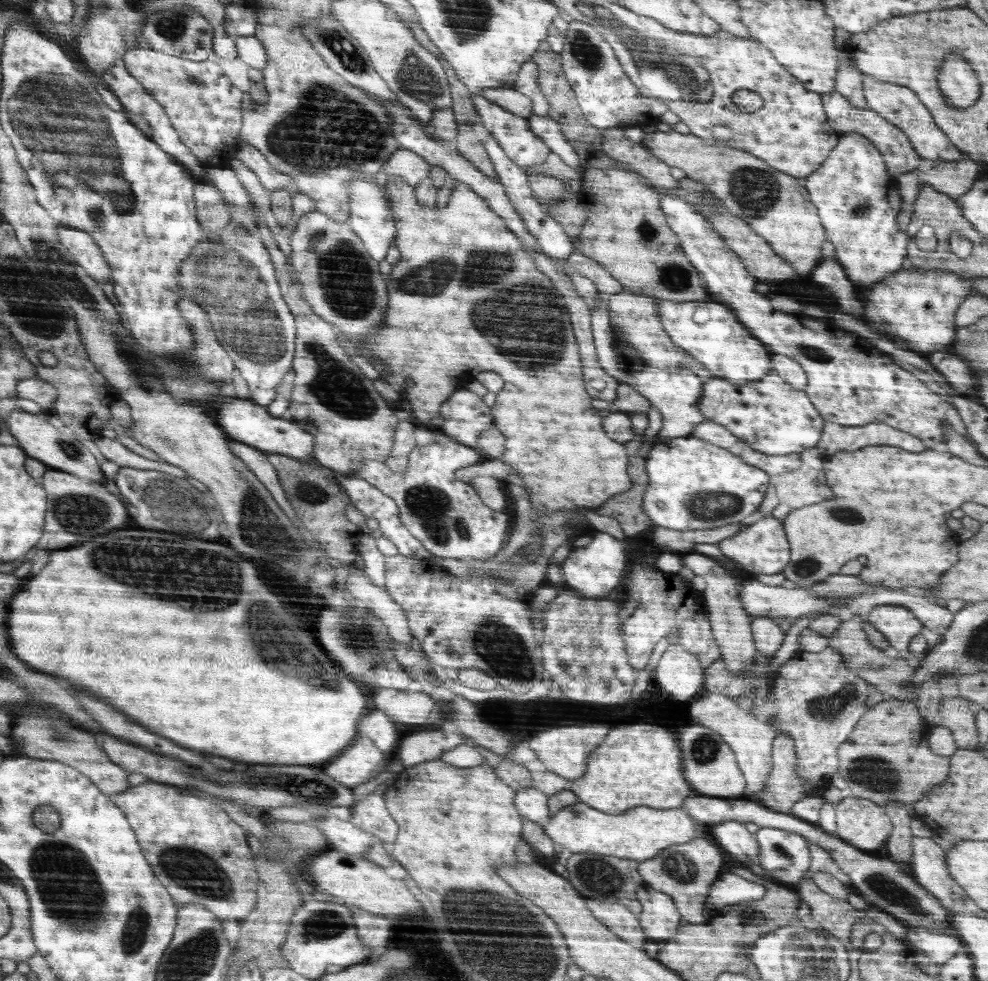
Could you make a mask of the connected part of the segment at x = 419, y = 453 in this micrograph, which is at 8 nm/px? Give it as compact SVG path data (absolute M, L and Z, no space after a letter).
M439 429L437 433L436 443L413 448L404 474L394 474L385 460L364 459L364 468L357 476L379 487L386 496L395 500L401 523L433 556L462 560L492 558L509 540L510 518L484 503L471 483L455 477L460 469L484 462L486 455L456 442Z

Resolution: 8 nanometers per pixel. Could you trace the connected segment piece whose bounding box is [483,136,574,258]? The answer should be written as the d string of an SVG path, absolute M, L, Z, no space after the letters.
M488 136L486 143L483 145L489 159L492 161L497 178L505 186L508 198L514 203L515 210L518 211L519 217L524 221L524 226L527 227L528 232L536 239L543 254L549 256L549 258L568 258L570 253L574 251L573 242L563 231L562 225L544 212L542 206L533 197L528 180L529 176L515 162L512 162L511 158L508 158L507 153L494 137Z

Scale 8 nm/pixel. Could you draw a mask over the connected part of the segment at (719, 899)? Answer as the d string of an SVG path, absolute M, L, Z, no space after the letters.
M730 869L712 886L710 892L712 898L708 898L707 907L722 908L726 904L746 902L756 898L759 893L758 888L753 887L750 882L740 878Z

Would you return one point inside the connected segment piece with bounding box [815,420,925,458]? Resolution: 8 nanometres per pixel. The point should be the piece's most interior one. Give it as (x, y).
(835, 437)

